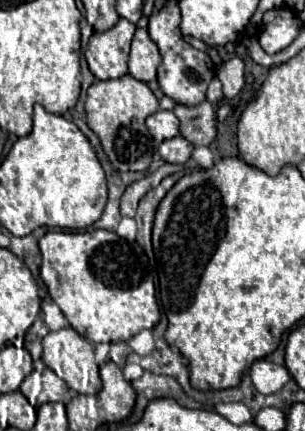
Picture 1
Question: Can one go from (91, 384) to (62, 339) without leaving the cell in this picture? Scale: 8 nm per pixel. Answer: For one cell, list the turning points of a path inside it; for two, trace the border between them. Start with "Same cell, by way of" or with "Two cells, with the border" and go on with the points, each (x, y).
Same cell, by way of (93, 377), (90, 359), (79, 355), (66, 343)

